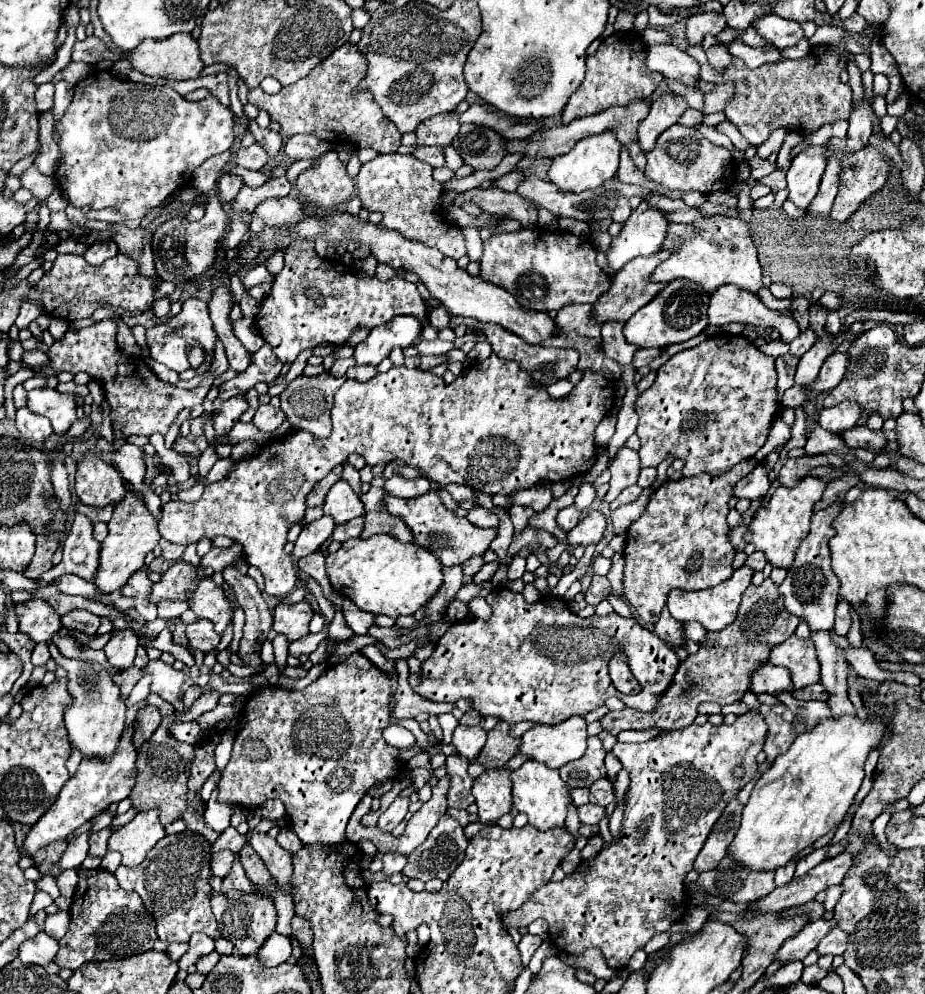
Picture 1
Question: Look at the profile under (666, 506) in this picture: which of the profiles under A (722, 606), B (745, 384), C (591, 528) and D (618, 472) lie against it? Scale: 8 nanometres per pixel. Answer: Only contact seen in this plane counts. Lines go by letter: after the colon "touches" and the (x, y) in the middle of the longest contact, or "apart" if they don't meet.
A: touches (696, 590)
B: touches (722, 474)
C: apart
D: apart

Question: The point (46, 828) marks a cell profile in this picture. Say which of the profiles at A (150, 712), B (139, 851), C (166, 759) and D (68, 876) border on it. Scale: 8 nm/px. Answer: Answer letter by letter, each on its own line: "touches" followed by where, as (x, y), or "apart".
A: touches (132, 737)
B: apart
C: touches (136, 774)
D: apart

